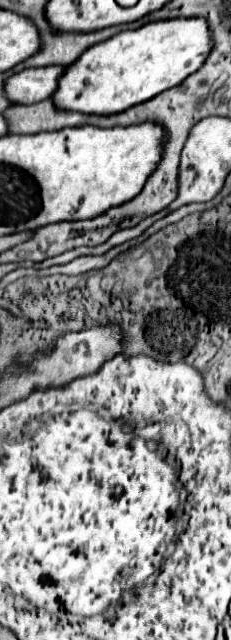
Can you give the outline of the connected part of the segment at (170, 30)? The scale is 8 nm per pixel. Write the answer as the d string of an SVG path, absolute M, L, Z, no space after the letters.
M175 18L175 20L159 20L149 22L135 30L123 30L91 48L87 48L79 60L65 66L67 72L59 78L59 90L55 88L55 96L51 100L55 102L55 108L67 110L67 112L81 112L81 114L119 114L135 104L141 104L149 100L151 96L157 96L159 92L165 92L177 84L181 84L189 74L197 72L205 58L211 52L211 32L209 24L203 18Z

